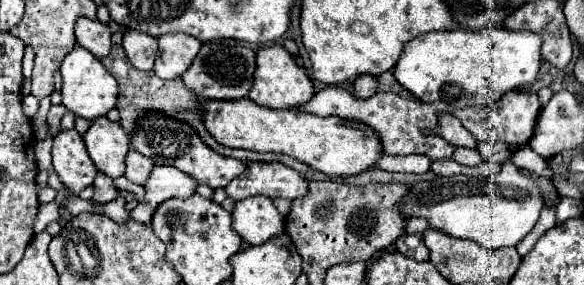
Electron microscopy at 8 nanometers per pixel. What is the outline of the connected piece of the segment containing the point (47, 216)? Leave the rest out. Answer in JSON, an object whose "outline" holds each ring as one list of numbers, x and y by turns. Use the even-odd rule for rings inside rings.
{"outline":[[52,201,52,203,46,203,46,205,40,205,40,211,38,211,38,217,34,221,34,233,38,235,40,231,46,229,48,223,52,221,58,221,60,225,64,225,62,217,60,217,60,211,58,211,58,203]]}

